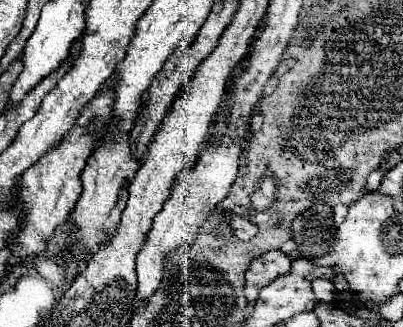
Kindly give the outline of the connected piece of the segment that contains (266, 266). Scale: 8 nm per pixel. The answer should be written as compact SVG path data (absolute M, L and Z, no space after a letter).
M270 250L258 258L254 258L246 270L246 284L244 284L244 294L248 302L254 302L258 298L258 290L278 276L290 272L292 260L280 252L280 250Z

